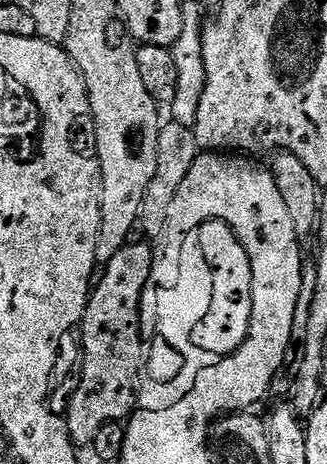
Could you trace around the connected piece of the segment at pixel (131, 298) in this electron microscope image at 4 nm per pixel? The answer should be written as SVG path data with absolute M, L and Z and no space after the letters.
M145 242L138 246L125 244L114 258L106 262L108 268L99 277L88 297L88 309L84 311L82 329L84 328L84 369L80 372L80 385L68 404L66 419L68 432L72 436L73 444L91 445L96 438L96 432L104 424L124 422L131 417L136 404L136 379L142 376L142 365L146 360L146 336L140 333L140 303L144 300L144 287L152 276L152 248L151 243Z

